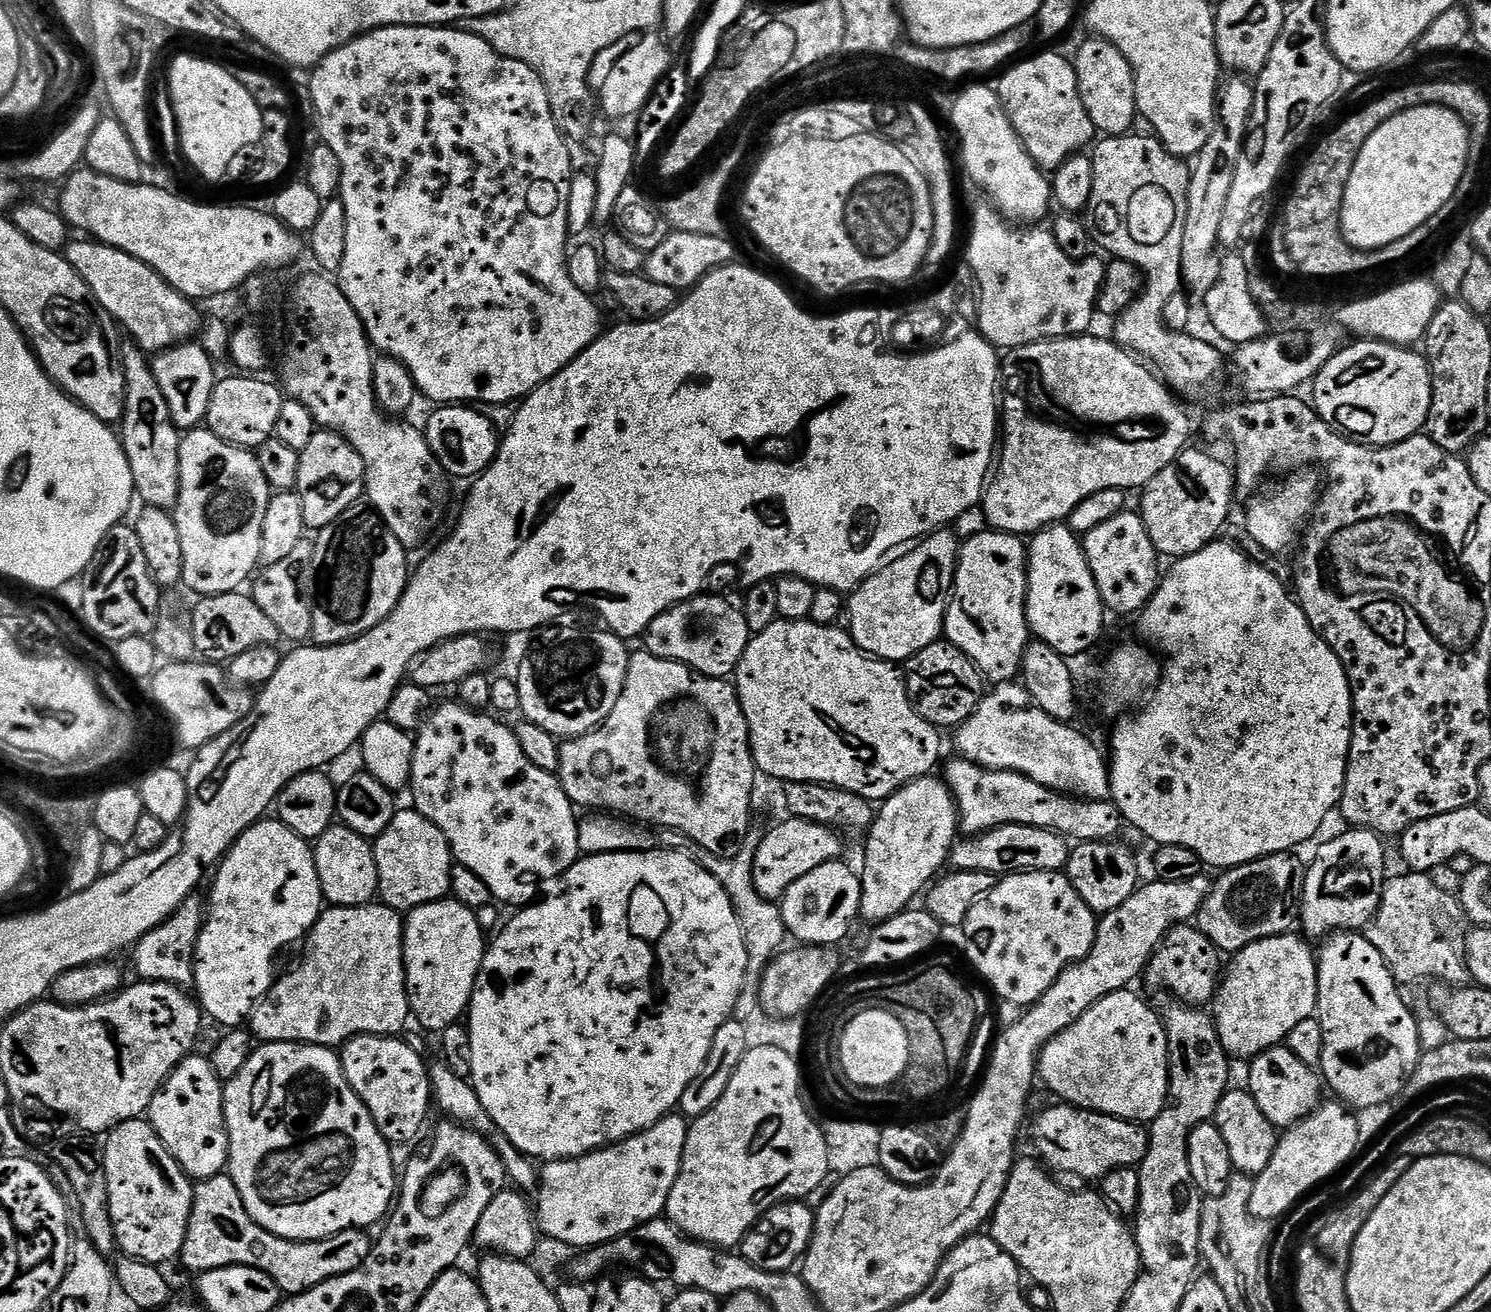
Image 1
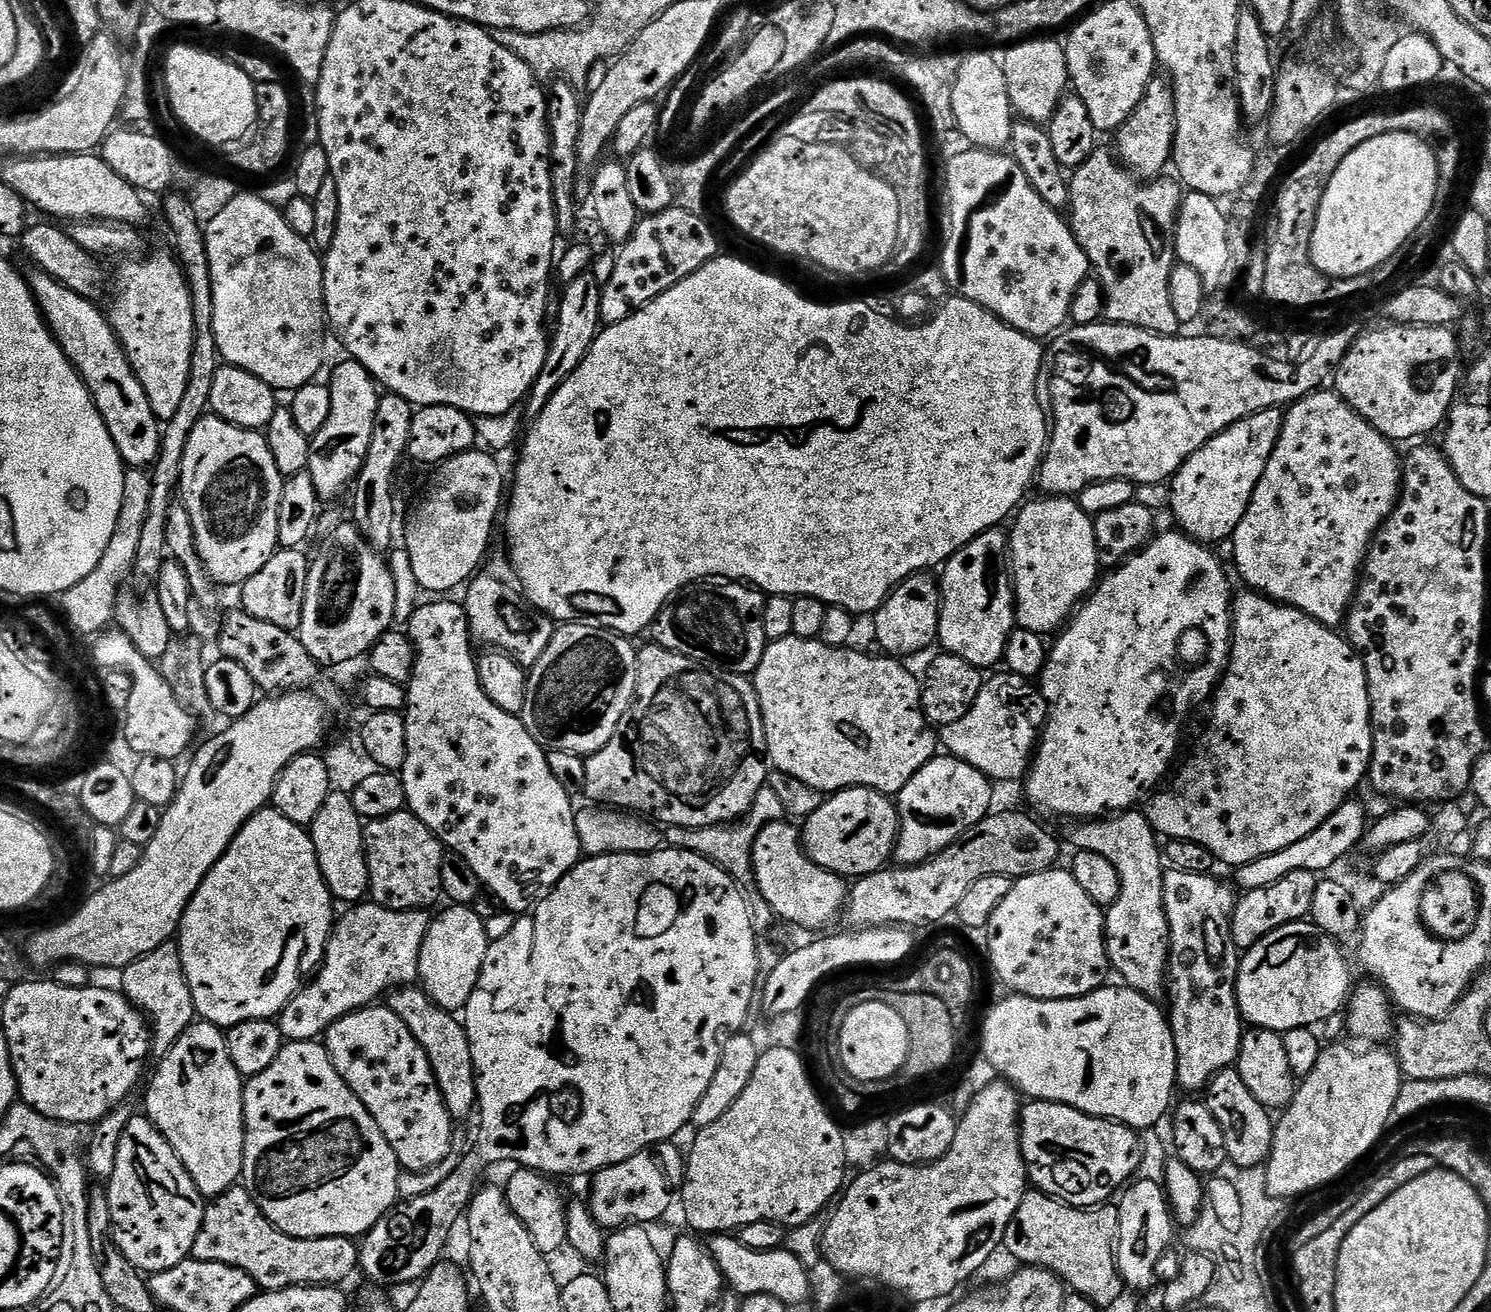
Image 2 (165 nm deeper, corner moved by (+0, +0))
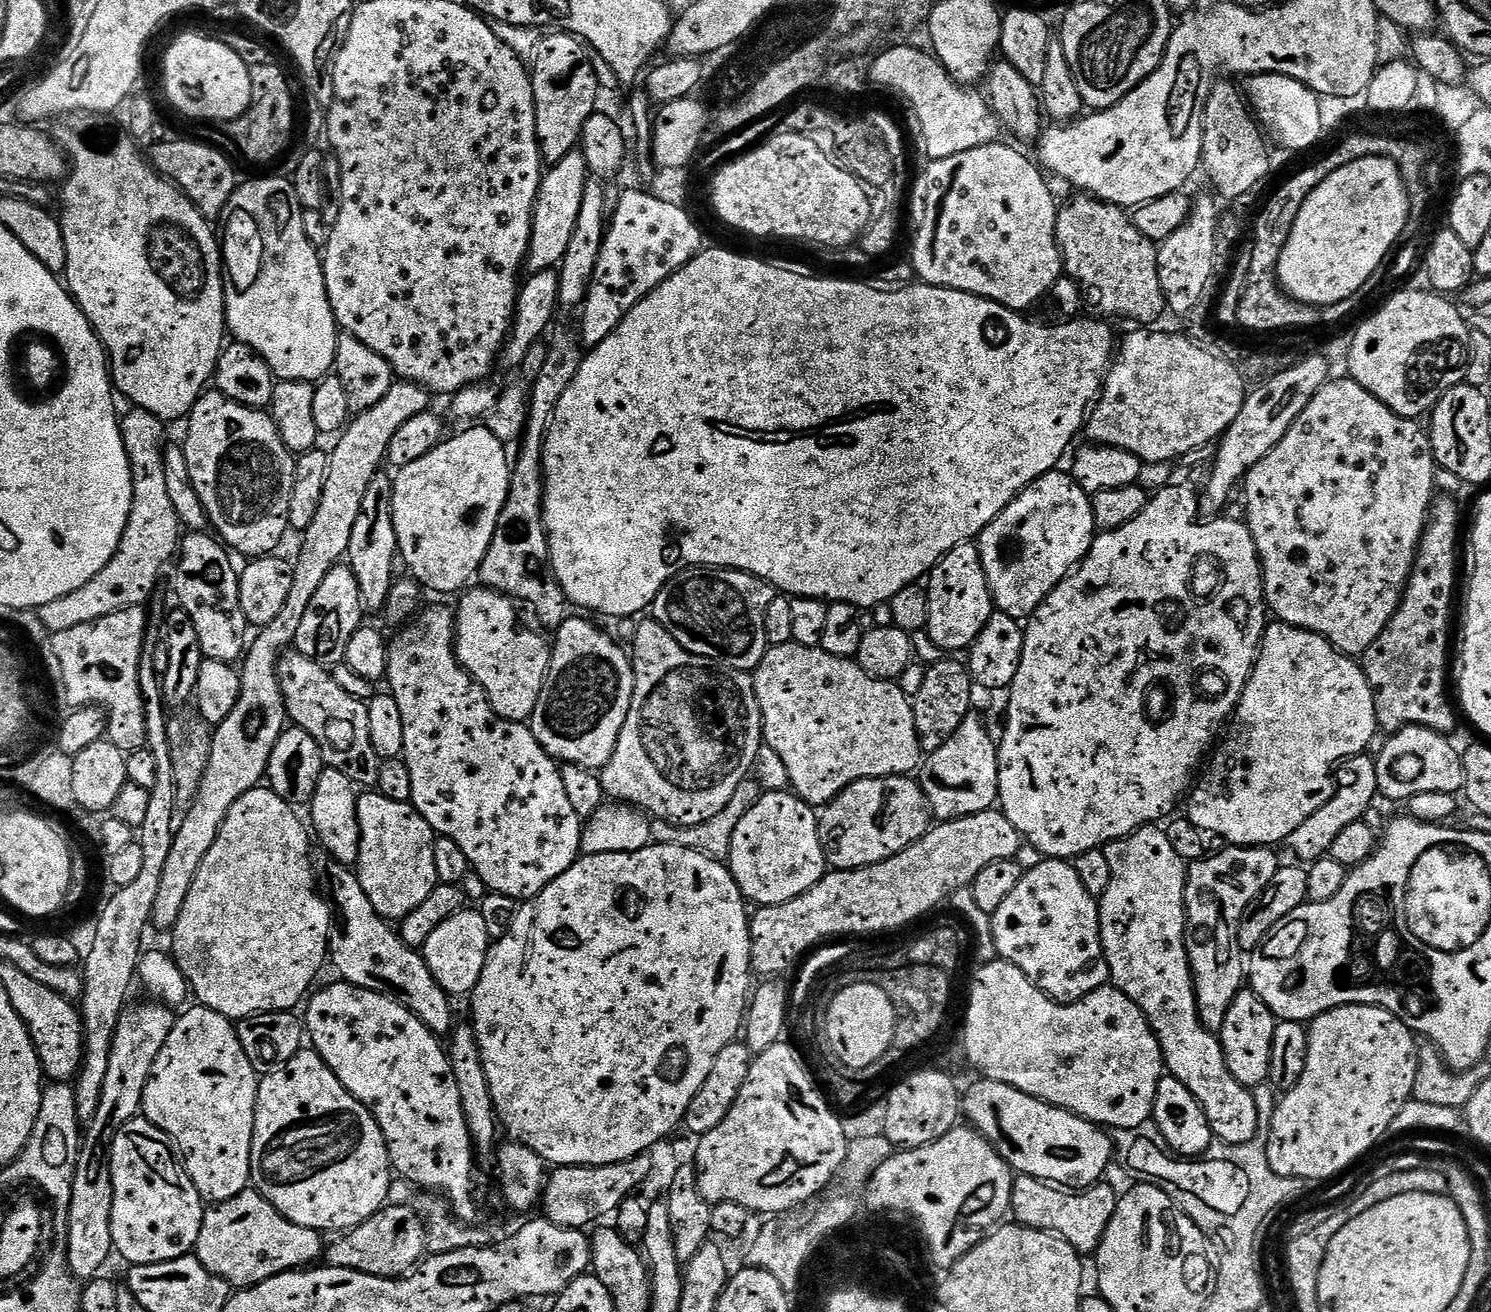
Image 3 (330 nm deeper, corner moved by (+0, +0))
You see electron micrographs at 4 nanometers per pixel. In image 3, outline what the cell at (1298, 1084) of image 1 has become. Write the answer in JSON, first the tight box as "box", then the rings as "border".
{"box":[1219,990,1277,1090],"border":[[[1242,990],[1234,998],[1230,1010],[1226,1010],[1226,1018],[1219,1030],[1220,1045],[1226,1058],[1226,1066],[1238,1082],[1249,1090],[1260,1084],[1268,1083],[1270,1074],[1270,1046],[1274,1046],[1274,1030],[1277,1019],[1271,1010],[1262,1002],[1257,992]]]}

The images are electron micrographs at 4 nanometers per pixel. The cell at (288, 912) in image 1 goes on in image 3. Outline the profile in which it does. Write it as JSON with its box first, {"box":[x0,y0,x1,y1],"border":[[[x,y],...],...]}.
{"box":[170,786,332,1022],"border":[[[257,786],[246,794],[242,794],[242,798],[238,798],[238,802],[234,802],[234,806],[230,806],[230,810],[218,830],[218,838],[214,842],[214,846],[210,846],[206,858],[202,858],[202,866],[198,866],[194,886],[190,886],[190,894],[186,894],[182,914],[178,914],[178,922],[170,930],[170,936],[172,936],[170,955],[188,980],[191,995],[197,996],[200,999],[197,1001],[203,1007],[214,1010],[233,1022],[242,1021],[259,1012],[287,1012],[295,1009],[297,1007],[295,1004],[300,999],[303,1001],[309,995],[310,989],[313,987],[313,985],[311,986],[312,979],[319,974],[320,967],[326,964],[330,956],[328,937],[332,935],[332,910],[328,906],[328,901],[320,894],[314,871],[314,856],[308,853],[309,829],[306,827],[305,821],[304,824],[300,821],[300,816],[296,812],[299,811],[293,805],[267,786]]]}

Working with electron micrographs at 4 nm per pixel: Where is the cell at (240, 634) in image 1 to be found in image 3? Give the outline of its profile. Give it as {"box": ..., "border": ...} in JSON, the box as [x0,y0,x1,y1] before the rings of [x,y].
{"box":[276,652,382,789],"border":[[[285,652],[276,669],[289,721],[295,727],[306,730],[306,734],[318,742],[318,750],[325,765],[342,770],[342,774],[346,774],[346,778],[350,778],[361,789],[375,789],[382,761],[378,750],[374,750],[374,742],[370,742],[367,703],[354,698],[354,694],[346,694],[346,690],[338,686],[335,675],[325,665],[306,658],[301,652]]]}

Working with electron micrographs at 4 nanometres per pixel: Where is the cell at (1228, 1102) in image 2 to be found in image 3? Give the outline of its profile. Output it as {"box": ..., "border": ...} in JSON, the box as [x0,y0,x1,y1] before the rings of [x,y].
{"box":[1098,826,1261,1146],"border":[[[1160,826],[1140,828],[1130,836],[1104,845],[1103,850],[1106,859],[1110,861],[1112,881],[1106,894],[1098,900],[1100,937],[1111,983],[1119,988],[1122,994],[1129,996],[1148,1019],[1148,1025],[1156,1033],[1160,1043],[1165,1069],[1174,1078],[1178,1078],[1178,1082],[1182,1082],[1182,1086],[1186,1086],[1186,1090],[1190,1090],[1194,1098],[1198,1098],[1202,1110],[1206,1110],[1213,1137],[1224,1146],[1249,1144],[1251,1140],[1257,1139],[1261,1131],[1256,1097],[1242,1086],[1242,1082],[1238,1082],[1238,1078],[1234,1078],[1234,1074],[1230,1074],[1219,1035],[1211,1032],[1200,1021],[1196,1009],[1196,987],[1192,981],[1192,967],[1184,941],[1188,931],[1188,919],[1184,909],[1184,891],[1188,877],[1186,862],[1178,854],[1174,854],[1174,846],[1170,846],[1167,831]]]}

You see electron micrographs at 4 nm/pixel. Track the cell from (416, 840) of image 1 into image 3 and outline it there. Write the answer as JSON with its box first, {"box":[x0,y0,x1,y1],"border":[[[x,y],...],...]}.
{"box":[354,790,437,922],"border":[[[375,790],[361,791],[356,801],[360,853],[354,871],[374,910],[389,922],[399,922],[418,910],[436,889],[434,842],[437,835],[411,802],[394,802],[394,798],[386,798]]]}

